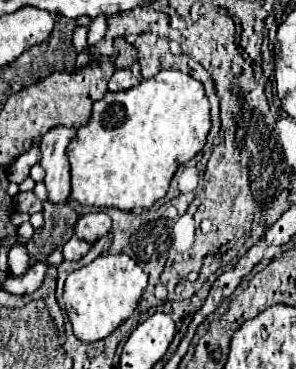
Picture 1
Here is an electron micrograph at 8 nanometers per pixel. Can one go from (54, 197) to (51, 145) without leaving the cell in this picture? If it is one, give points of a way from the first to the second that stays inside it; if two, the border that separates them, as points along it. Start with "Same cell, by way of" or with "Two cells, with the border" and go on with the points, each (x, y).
Same cell, by way of (46, 157)

